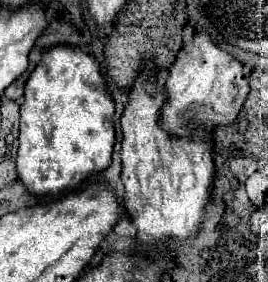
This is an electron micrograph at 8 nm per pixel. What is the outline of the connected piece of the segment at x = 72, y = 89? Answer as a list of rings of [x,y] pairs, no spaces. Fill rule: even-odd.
[[[54,47],[42,53],[42,61],[32,71],[24,87],[24,103],[20,107],[20,137],[18,137],[16,171],[30,195],[60,195],[66,189],[78,187],[90,175],[110,167],[114,131],[114,101],[100,75],[98,61],[74,47]]]

